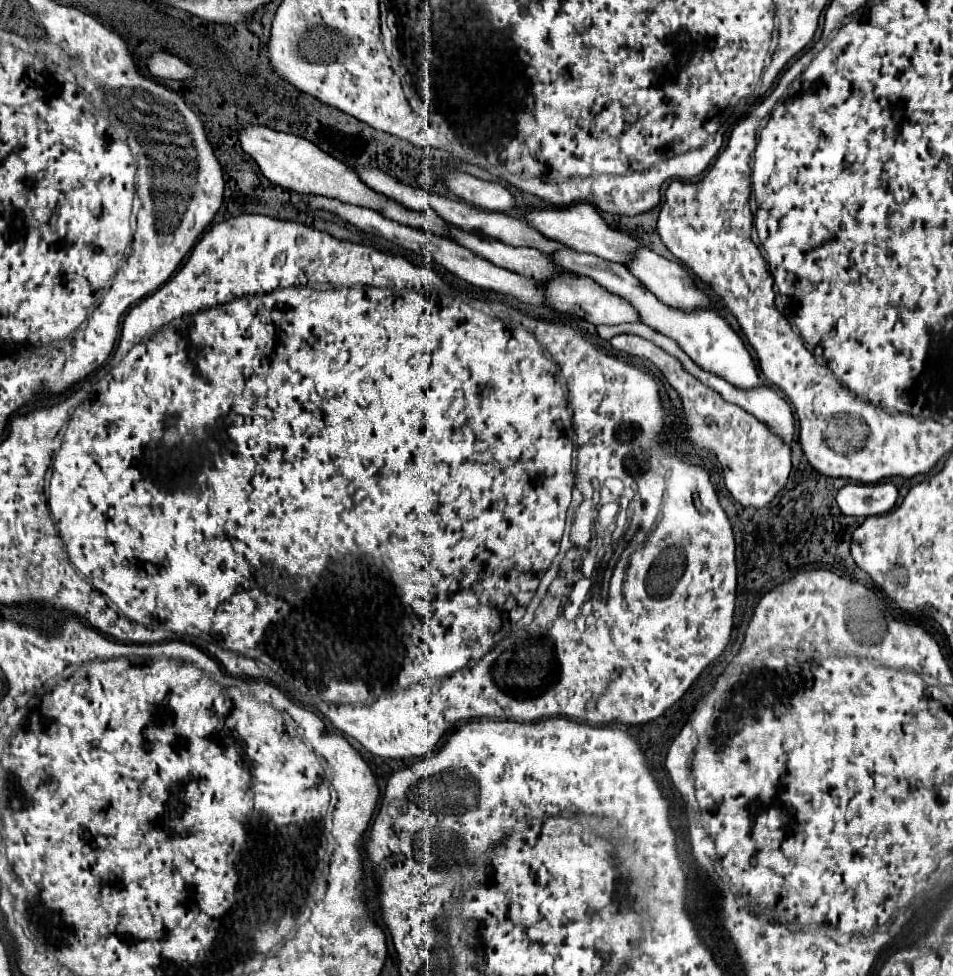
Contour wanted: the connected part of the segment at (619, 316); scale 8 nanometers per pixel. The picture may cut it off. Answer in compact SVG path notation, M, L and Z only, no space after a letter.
M559 276L553 278L545 284L541 284L545 290L547 306L551 306L557 312L567 312L573 316L579 316L595 326L599 324L623 324L623 322L641 322L639 312L625 300L619 298L617 294L611 294L603 290L595 280L585 278L585 276Z

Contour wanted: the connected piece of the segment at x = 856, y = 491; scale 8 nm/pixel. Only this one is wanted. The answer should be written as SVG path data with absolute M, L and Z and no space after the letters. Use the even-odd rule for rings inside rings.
M891 482L883 484L847 484L837 492L837 504L849 516L875 516L889 512L897 502L897 488Z

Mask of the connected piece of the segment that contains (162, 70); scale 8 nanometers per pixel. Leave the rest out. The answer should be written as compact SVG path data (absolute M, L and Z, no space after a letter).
M167 52L153 54L149 58L147 66L149 66L149 72L159 78L171 78L171 80L181 80L181 82L195 78L195 70L187 62L179 60L177 56L171 56Z

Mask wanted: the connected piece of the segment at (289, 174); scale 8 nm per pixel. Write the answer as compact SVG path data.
M249 126L239 132L239 142L241 142L243 150L259 164L265 178L269 178L277 186L283 186L283 188L299 192L299 194L317 194L317 196L337 198L343 204L363 206L363 208L381 212L381 214L385 214L385 218L389 218L393 222L401 222L403 226L421 228L427 234L435 234L435 236L445 236L445 238L449 236L447 234L449 224L443 218L439 218L435 214L435 210L431 210L431 208L409 210L403 204L387 198L385 194L371 190L367 184L363 184L363 180L359 178L359 174L355 174L353 168L349 168L343 162L339 162L337 158L325 154L321 148L317 148L315 144L311 144L305 138L285 134L285 132L275 132L265 126Z

